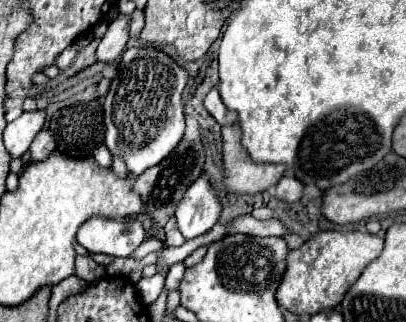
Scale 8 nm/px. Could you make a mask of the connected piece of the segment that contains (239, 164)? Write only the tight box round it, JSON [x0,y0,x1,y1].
[222,124,286,194]

